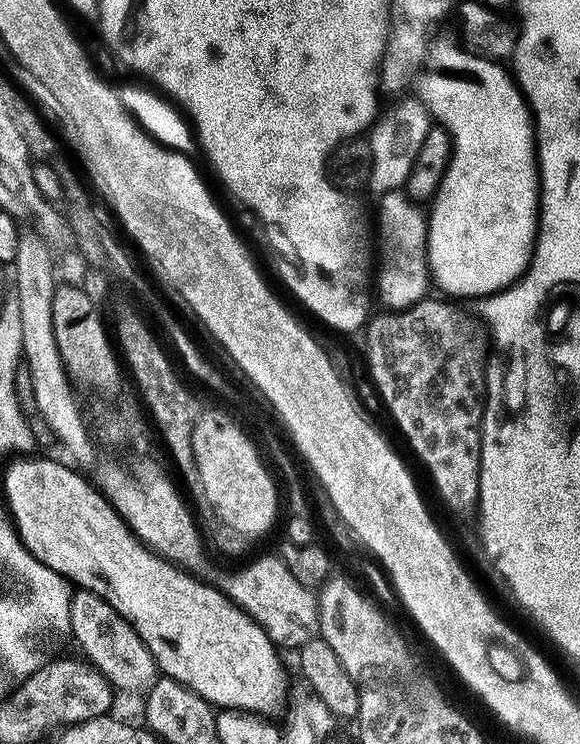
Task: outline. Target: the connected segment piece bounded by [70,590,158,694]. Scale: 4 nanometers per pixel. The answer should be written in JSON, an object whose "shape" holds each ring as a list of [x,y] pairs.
{"shape":[[[83,590],[73,591],[72,601],[70,602],[70,626],[72,627],[71,639],[76,639],[77,646],[85,652],[83,655],[87,662],[106,677],[113,689],[120,691],[121,688],[124,692],[144,694],[156,683],[158,669],[156,660],[150,654],[150,650],[144,645],[140,635],[128,625],[126,618],[122,618],[122,614],[118,614],[118,610],[114,610],[106,601],[98,598],[98,594]]]}

